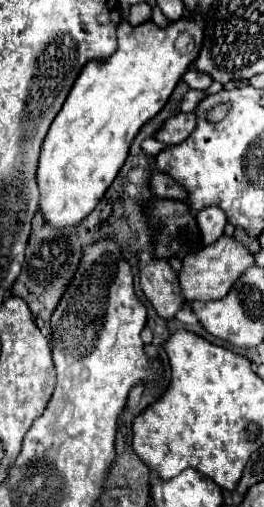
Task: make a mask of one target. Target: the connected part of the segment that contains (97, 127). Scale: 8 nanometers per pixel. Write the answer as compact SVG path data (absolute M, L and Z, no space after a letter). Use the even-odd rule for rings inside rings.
M195 17L179 19L171 23L167 29L159 29L151 21L137 27L129 25L127 21L121 21L121 25L117 27L119 47L115 55L107 61L91 61L89 65L85 65L81 77L77 77L77 81L73 83L73 89L65 101L65 109L61 109L61 113L53 119L53 125L43 141L39 155L39 165L37 165L39 211L51 229L65 229L79 225L97 207L109 185L115 181L121 165L125 163L129 155L129 147L135 135L139 133L139 129L165 107L181 75L187 71L189 63L195 61L203 33L201 29L203 25L199 21L201 19ZM183 33L191 35L193 39L193 51L189 53L175 51L175 39Z

